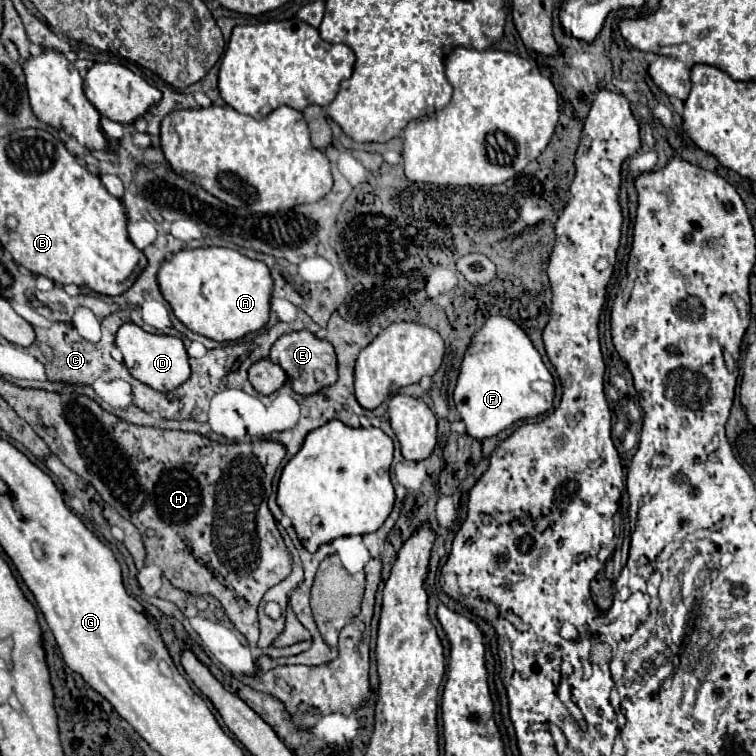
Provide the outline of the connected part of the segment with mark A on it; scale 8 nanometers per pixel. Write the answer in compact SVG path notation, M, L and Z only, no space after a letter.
M230 248L180 250L160 264L156 282L174 316L192 332L216 342L238 340L266 326L270 316L272 276L264 262Z

